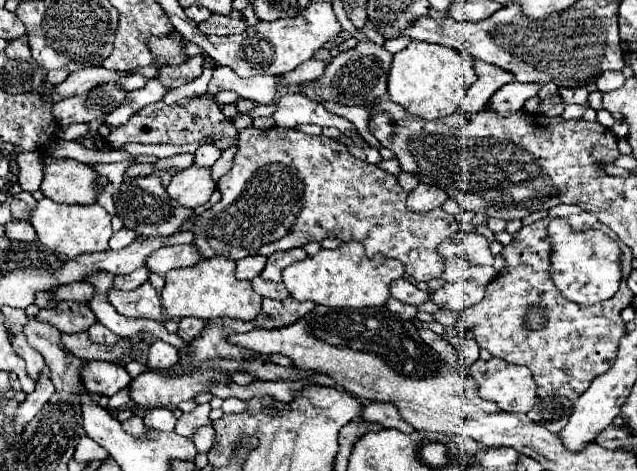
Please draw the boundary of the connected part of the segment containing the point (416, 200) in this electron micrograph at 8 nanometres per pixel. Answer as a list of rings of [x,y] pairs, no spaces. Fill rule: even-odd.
[[[418,185],[416,189],[412,189],[408,193],[408,209],[410,211],[418,211],[418,213],[426,213],[426,211],[432,211],[436,207],[440,207],[444,201],[446,201],[446,193],[434,185]]]

